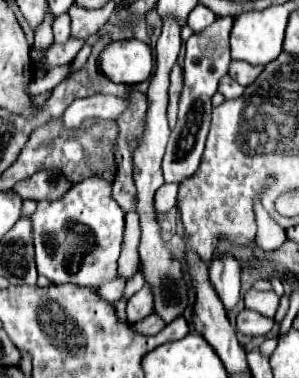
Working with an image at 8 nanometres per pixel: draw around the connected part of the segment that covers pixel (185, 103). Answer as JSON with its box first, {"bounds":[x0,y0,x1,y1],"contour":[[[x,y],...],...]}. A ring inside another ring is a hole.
{"bounds":[163,17,233,183],"contour":[[[217,17],[211,27],[203,29],[201,33],[193,33],[185,43],[187,45],[185,77],[183,77],[185,87],[183,87],[181,101],[179,101],[179,121],[177,121],[175,129],[171,131],[167,151],[163,157],[165,183],[181,183],[181,181],[189,179],[191,175],[195,175],[195,171],[199,167],[205,139],[207,139],[207,131],[209,131],[211,97],[217,91],[219,81],[229,73],[229,63],[231,63],[229,33],[231,33],[231,27],[233,27],[231,17]]]}

